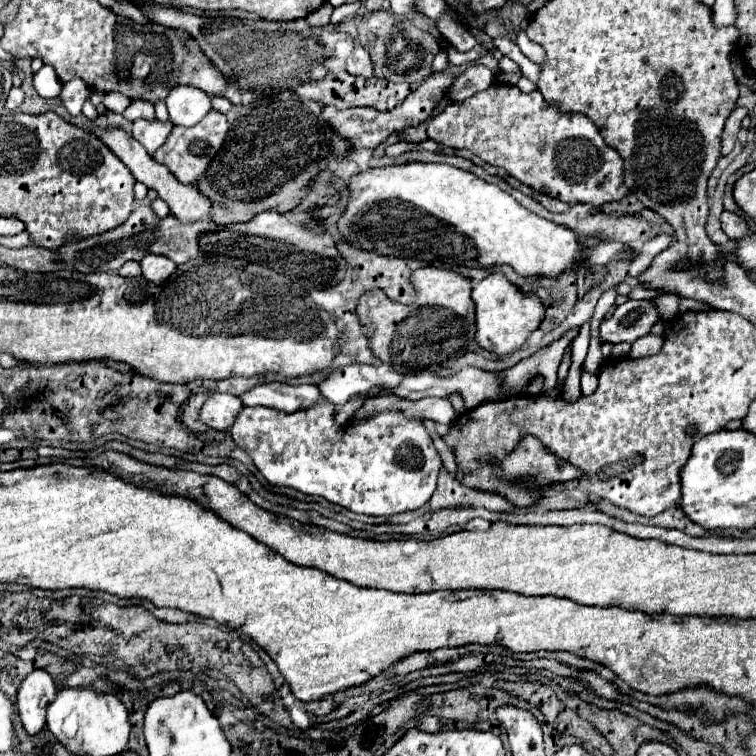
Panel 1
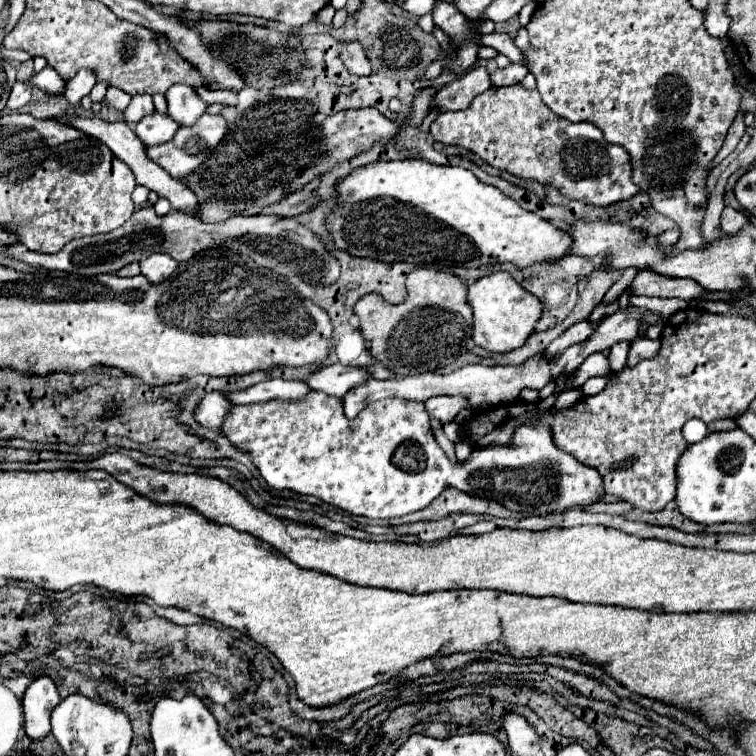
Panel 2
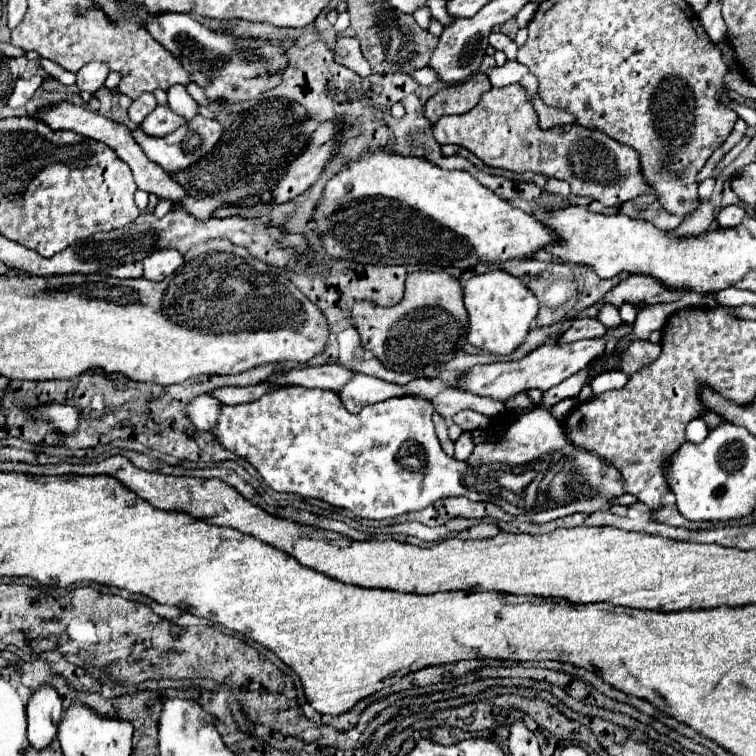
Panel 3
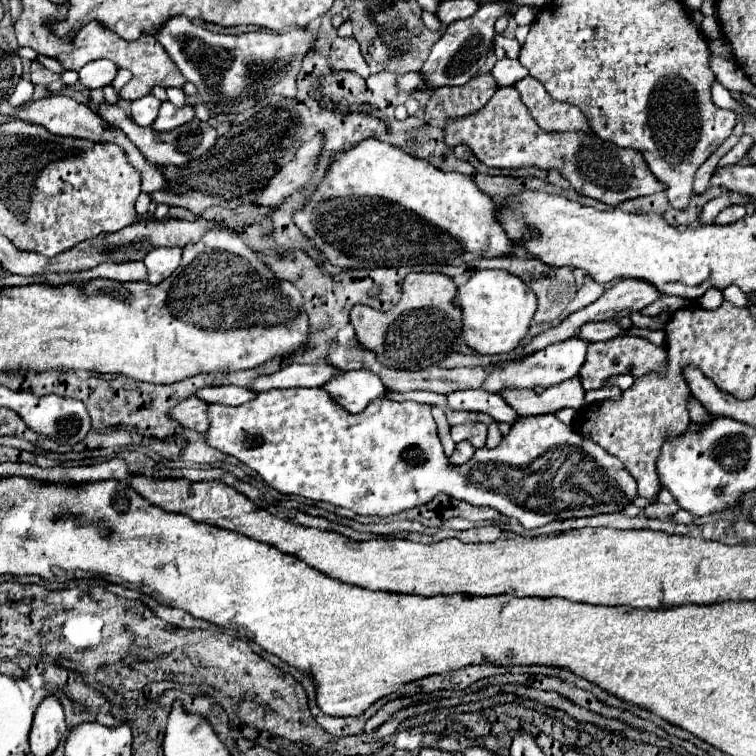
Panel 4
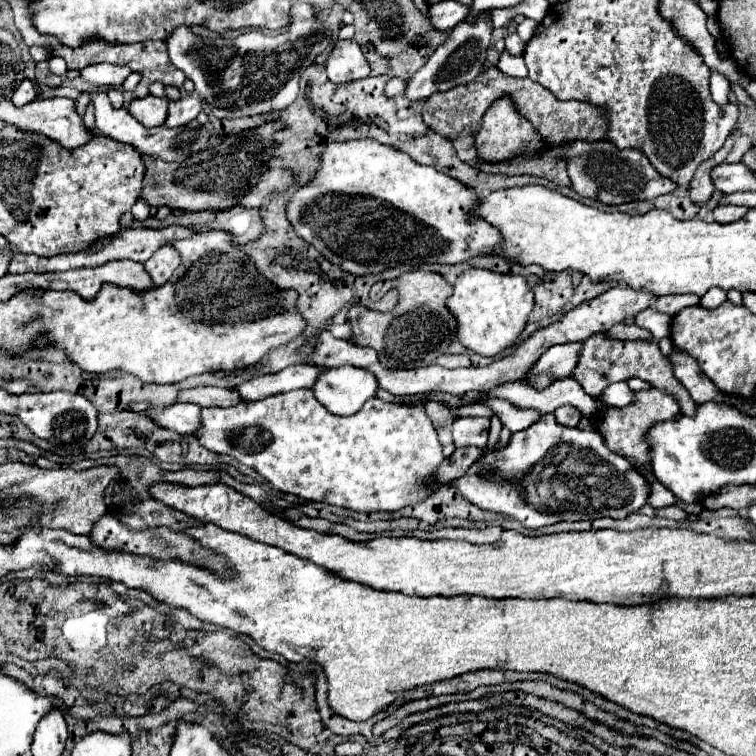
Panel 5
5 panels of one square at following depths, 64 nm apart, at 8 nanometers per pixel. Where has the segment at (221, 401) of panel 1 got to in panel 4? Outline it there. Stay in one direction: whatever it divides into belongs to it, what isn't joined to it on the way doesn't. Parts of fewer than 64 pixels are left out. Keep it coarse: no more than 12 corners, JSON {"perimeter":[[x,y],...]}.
{"perimeter":[[196,398],[176,404],[168,416],[204,434],[208,404]]}

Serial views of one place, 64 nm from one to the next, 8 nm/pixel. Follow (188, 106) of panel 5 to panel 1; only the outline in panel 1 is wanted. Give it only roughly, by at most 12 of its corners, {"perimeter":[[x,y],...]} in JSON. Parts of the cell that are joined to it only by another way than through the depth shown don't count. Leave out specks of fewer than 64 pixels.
{"perimeter":[[136,120],[132,136],[152,154],[174,124]]}

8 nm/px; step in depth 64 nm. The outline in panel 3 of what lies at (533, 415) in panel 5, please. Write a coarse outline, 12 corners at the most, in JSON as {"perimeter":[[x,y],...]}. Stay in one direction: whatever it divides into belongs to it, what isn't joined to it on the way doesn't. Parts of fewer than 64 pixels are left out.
{"perimeter":[[442,390],[432,398],[434,410],[450,420],[462,410],[490,418],[508,412],[500,400],[466,390]]}

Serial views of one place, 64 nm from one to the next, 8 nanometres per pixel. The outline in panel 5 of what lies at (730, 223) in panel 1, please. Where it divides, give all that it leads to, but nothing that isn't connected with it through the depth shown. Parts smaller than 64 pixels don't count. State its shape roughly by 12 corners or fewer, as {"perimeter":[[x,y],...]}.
{"perimeter":[[718,206],[714,220],[730,224],[744,218],[746,206]]}

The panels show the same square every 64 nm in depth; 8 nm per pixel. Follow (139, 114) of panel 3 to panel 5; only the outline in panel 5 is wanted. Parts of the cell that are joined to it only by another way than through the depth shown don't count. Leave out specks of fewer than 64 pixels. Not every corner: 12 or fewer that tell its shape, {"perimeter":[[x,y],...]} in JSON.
{"perimeter":[[134,98],[132,116],[144,126],[162,126],[168,98]]}

